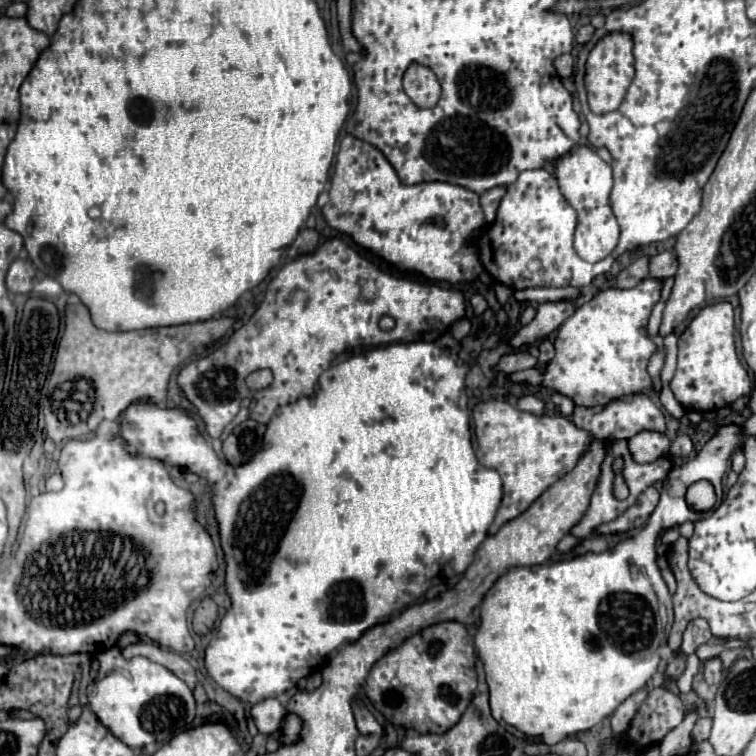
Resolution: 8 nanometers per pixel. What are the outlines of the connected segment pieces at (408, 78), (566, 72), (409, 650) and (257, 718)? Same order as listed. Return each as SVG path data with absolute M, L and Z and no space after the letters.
M411 64L403 78L405 94L421 108L433 108L441 96L441 86L435 74L419 64Z
M561 54L559 58L555 58L555 70L557 70L557 74L561 78L571 76L571 72L573 72L573 58L571 58L571 54Z
M439 622L407 638L407 642L403 642L399 648L387 652L379 662L375 662L365 682L367 698L387 720L391 720L395 726L415 728L421 734L427 734L427 732L443 734L451 726L455 726L463 710L469 706L475 688L477 688L475 648L473 648L473 642L469 646L469 632L459 622Z
M265 698L263 702L251 706L249 715L260 733L273 734L277 728L281 728L285 708L277 698Z

